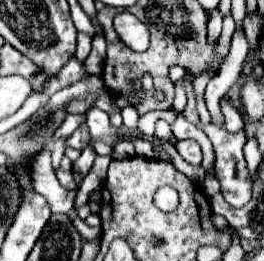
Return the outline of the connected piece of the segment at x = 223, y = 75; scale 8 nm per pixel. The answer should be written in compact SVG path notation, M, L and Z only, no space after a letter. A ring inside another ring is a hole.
M236 32L232 38L230 54L222 62L218 74L206 86L206 106L208 112L214 116L214 120L224 120L224 116L220 116L220 98L238 82L246 60L246 52L248 52L246 36L244 32Z

